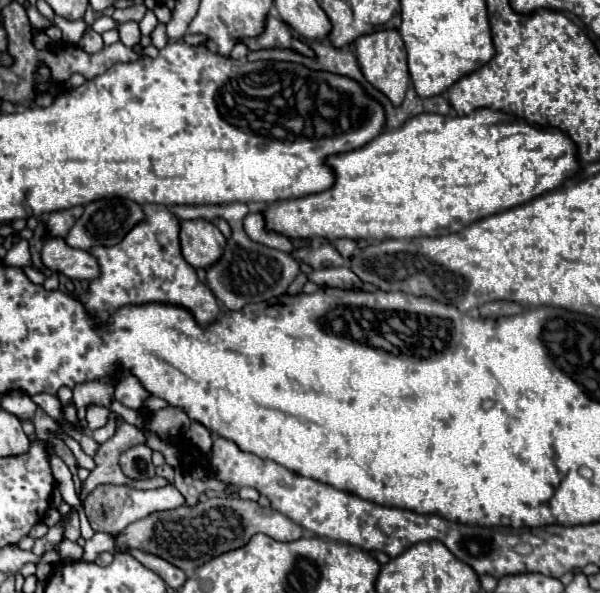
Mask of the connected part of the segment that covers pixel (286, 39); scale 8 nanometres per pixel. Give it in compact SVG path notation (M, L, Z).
M268 16L266 20L266 30L260 38L244 38L242 42L248 44L250 50L260 50L260 48L274 48L274 46L282 46L282 48L294 48L300 54L306 56L314 56L314 52L302 44L300 40L296 40L292 36L292 32L288 30L288 26L280 20L276 20L274 16Z

